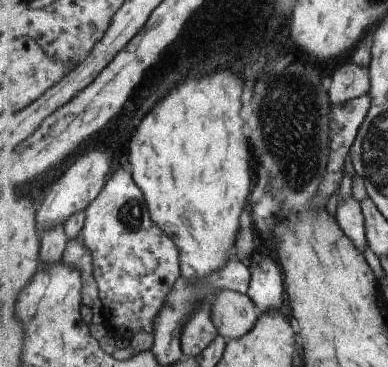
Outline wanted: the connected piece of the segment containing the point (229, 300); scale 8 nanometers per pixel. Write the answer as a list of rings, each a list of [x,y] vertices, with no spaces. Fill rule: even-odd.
[[[223,288],[212,300],[212,319],[227,340],[243,338],[254,328],[263,311],[247,294]]]

